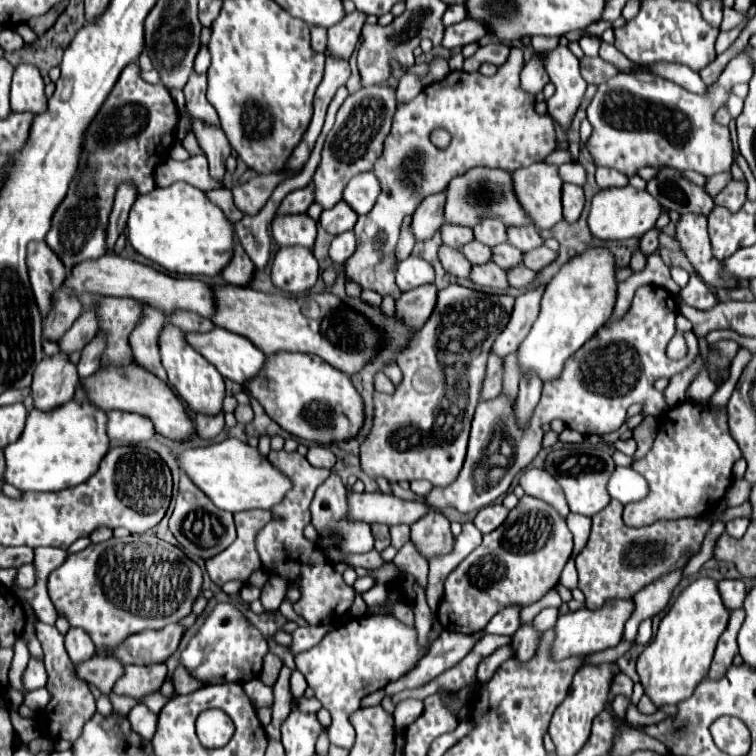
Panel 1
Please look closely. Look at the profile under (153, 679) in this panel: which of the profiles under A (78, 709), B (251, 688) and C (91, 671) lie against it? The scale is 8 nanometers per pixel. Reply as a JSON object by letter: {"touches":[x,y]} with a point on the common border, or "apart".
{"A":"apart","B":"apart","C":{"touches":[117,677]}}

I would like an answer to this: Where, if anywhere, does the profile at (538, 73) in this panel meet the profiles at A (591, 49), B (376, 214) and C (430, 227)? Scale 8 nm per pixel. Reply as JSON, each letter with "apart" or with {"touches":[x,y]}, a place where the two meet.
{"A":"apart","B":{"touches":[520,84]},"C":"apart"}

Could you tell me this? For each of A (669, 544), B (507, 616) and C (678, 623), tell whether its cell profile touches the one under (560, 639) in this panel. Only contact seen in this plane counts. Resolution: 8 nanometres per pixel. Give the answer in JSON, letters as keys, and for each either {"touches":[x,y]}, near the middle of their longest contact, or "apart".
{"A":{"touches":[605,603]},"B":"apart","C":"apart"}

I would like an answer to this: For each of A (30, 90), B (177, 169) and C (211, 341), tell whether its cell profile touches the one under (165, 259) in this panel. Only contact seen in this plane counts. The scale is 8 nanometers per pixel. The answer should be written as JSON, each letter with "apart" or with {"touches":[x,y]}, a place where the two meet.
{"A":"apart","B":{"touches":[185,182]},"C":"apart"}

